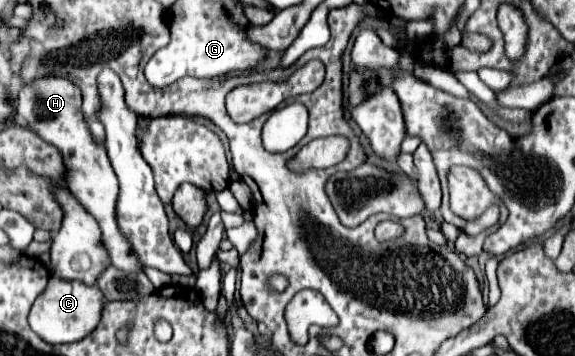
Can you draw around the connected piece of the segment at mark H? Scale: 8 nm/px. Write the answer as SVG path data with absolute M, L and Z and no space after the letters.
M59 77L41 81L41 85L25 85L21 87L21 93L17 99L17 113L27 119L29 127L37 131L39 137L49 141L51 145L57 145L57 149L61 149L61 155L65 157L65 165L69 165L69 171L71 171L69 191L79 201L79 205L83 205L83 209L89 215L93 215L95 221L99 223L101 243L107 249L111 265L125 273L143 271L143 263L139 261L129 239L125 237L125 233L119 229L119 223L117 223L117 209L115 209L117 195L119 195L117 175L111 167L105 147L93 143L85 117L81 117L81 111L77 109L77 89L73 89L69 81Z

